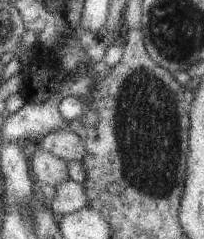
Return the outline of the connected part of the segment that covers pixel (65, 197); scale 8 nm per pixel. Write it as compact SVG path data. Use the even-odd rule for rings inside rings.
M71 178L60 183L48 204L55 215L55 219L78 209L85 208L88 203L85 185Z

